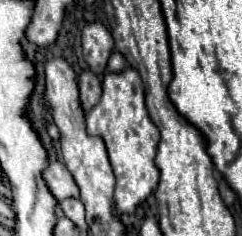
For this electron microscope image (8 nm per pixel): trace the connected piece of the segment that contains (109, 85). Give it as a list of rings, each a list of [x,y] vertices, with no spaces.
[[[123,68],[117,74],[107,72],[103,76],[103,92],[101,92],[101,100],[97,102],[97,106],[87,114],[87,134],[89,136],[99,136],[105,142],[107,148],[107,156],[109,162],[113,166],[115,172],[115,194],[113,194],[113,204],[115,204],[115,212],[117,214],[127,214],[133,212],[141,202],[147,200],[147,196],[155,190],[157,182],[159,182],[159,170],[155,166],[155,152],[157,152],[157,144],[159,144],[159,130],[155,128],[155,124],[151,122],[147,108],[145,108],[145,90],[143,90],[143,82],[139,78],[139,72],[133,68]]]

